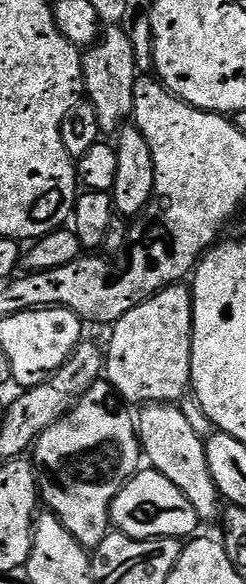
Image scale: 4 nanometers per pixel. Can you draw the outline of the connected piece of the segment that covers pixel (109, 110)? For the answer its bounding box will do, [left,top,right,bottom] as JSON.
[82,26,140,137]

